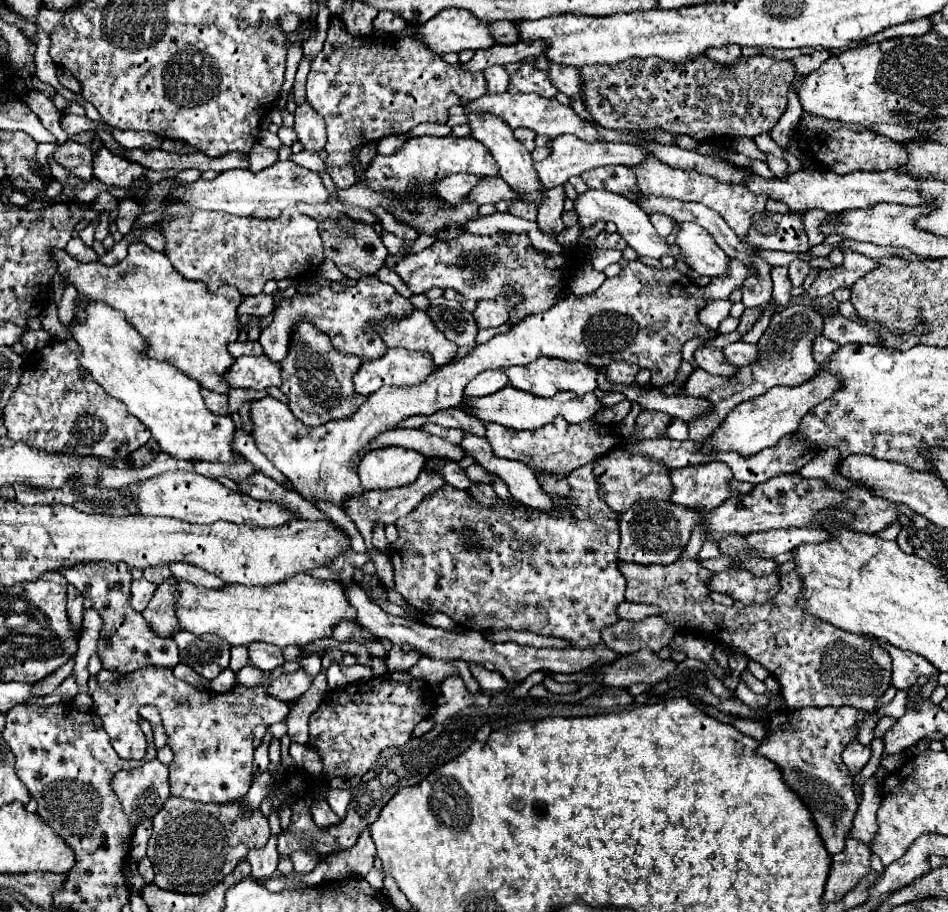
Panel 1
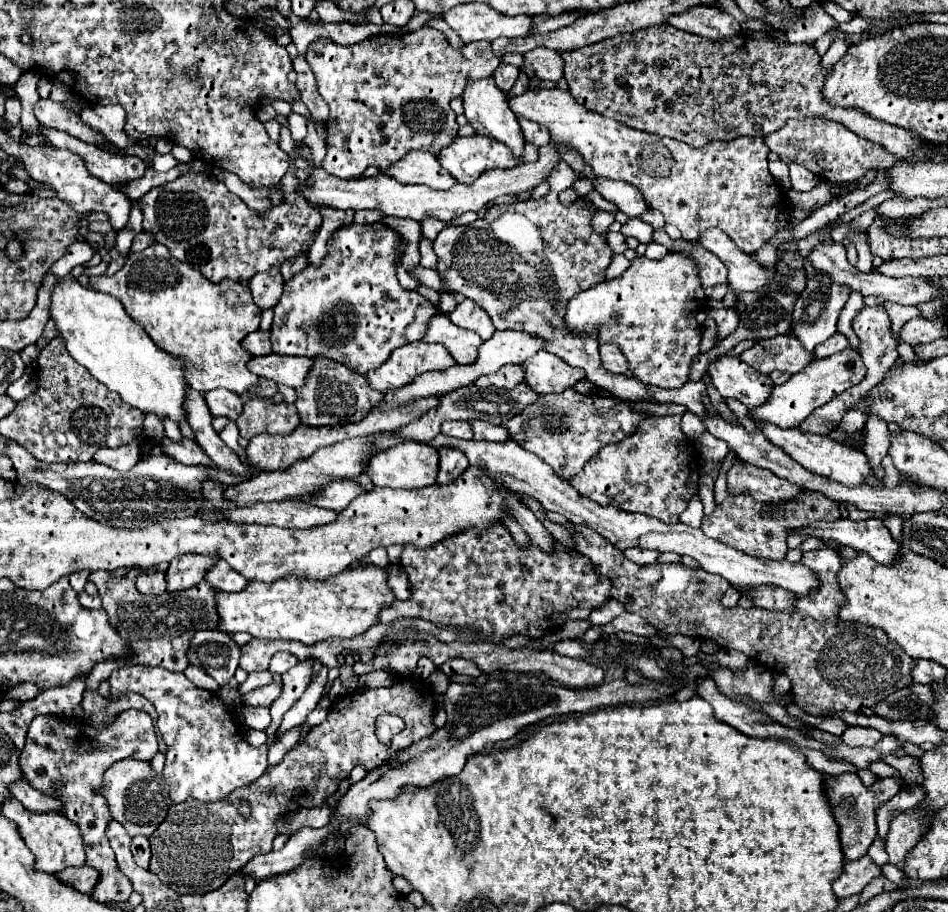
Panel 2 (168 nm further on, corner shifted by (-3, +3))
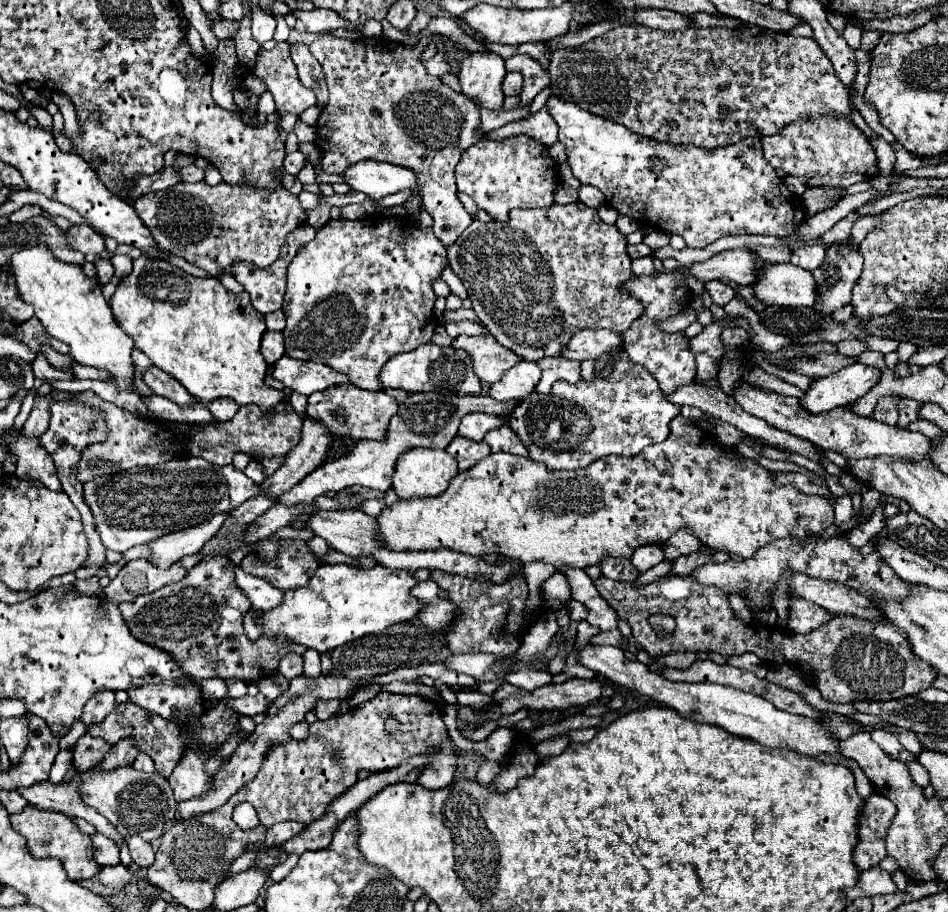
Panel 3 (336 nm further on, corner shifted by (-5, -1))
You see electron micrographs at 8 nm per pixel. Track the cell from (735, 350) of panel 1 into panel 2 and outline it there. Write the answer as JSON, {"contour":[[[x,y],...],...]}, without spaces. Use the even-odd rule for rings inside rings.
{"contour":[[[775,336],[755,342],[755,346],[745,350],[739,358],[761,374],[771,374],[773,370],[797,374],[815,356],[807,356],[807,350],[793,336]]]}

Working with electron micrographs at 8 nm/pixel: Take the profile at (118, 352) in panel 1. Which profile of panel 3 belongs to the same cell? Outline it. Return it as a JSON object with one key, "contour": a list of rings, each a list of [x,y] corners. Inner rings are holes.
{"contour":[[[37,244],[13,254],[5,270],[15,276],[19,298],[35,308],[35,316],[53,338],[71,348],[75,362],[109,370],[117,378],[119,388],[133,386],[133,340],[117,326],[101,294],[101,286],[85,276],[81,266],[61,262],[47,244]]]}

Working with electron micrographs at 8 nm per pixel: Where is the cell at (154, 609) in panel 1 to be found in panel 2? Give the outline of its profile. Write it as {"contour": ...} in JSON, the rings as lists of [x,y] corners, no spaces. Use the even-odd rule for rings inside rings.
{"contour":[[[181,556],[169,564],[167,576],[167,592],[187,590],[203,580],[203,568],[211,568],[217,560],[203,560],[203,556]]]}

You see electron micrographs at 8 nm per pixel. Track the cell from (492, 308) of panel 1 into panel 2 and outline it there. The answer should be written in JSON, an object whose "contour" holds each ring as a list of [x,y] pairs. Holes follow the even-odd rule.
{"contour":[[[471,300],[461,302],[449,314],[449,318],[453,324],[459,324],[461,328],[475,330],[483,340],[487,340],[495,332],[495,326],[491,324],[491,318],[487,316],[487,312],[483,312],[483,308],[475,306],[475,302],[471,302]]]}

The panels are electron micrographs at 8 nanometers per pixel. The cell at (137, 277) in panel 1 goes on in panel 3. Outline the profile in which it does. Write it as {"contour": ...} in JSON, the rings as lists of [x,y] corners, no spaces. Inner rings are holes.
{"contour":[[[139,256],[133,260],[133,272],[119,284],[111,308],[119,326],[133,338],[135,346],[145,352],[157,368],[177,378],[195,400],[211,402],[217,398],[233,398],[239,406],[257,404],[263,412],[271,412],[285,402],[285,392],[265,384],[267,362],[263,362],[259,352],[265,320],[263,314],[251,306],[247,292],[233,294],[225,290],[217,278],[195,278],[171,262],[145,260],[145,256]]]}

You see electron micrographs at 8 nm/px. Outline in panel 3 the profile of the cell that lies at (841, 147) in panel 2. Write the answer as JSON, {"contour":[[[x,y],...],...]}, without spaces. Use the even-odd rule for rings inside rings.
{"contour":[[[819,116],[799,118],[775,136],[761,138],[765,160],[773,168],[783,168],[787,174],[797,176],[807,186],[839,186],[849,188],[857,182],[871,180],[879,174],[877,156],[867,136],[845,116]]]}

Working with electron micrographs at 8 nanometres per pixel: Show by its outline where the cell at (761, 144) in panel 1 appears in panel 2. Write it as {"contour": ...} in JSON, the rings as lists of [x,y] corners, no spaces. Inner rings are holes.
{"contour":[[[559,88],[527,90],[519,96],[507,94],[507,102],[517,118],[545,126],[551,132],[551,142],[563,142],[581,152],[595,176],[637,186],[649,206],[659,210],[667,224],[681,230],[683,240],[695,242],[695,236],[703,228],[719,226],[739,250],[753,254],[777,232],[775,220],[783,208],[783,196],[779,184],[767,170],[765,136],[711,142],[703,150],[679,140],[633,130],[589,112],[569,92]]]}

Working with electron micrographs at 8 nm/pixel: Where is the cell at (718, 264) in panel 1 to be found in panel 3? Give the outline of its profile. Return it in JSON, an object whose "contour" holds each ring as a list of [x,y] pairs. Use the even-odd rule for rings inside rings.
{"contour":[[[793,264],[765,266],[753,290],[767,306],[801,308],[817,304],[817,282],[813,274]]]}

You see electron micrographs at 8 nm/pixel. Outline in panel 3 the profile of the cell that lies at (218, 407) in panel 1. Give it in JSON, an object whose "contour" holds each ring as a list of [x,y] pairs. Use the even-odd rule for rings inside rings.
{"contour":[[[229,398],[213,400],[213,402],[209,402],[209,404],[207,404],[207,408],[211,410],[211,414],[213,414],[213,418],[215,418],[217,422],[231,420],[231,418],[237,414],[237,410],[239,410],[239,406],[237,406],[237,404],[233,404],[233,400],[229,400]]]}

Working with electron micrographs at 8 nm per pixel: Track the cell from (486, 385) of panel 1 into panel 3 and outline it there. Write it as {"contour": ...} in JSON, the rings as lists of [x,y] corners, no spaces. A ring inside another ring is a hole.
{"contour":[[[521,362],[517,366],[513,366],[511,370],[507,370],[503,374],[503,378],[491,386],[489,394],[495,400],[523,400],[525,396],[529,396],[537,382],[541,378],[541,368],[537,366],[537,362]]]}

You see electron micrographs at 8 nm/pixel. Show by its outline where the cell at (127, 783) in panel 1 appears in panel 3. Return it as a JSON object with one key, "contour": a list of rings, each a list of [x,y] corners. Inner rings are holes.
{"contour":[[[133,766],[115,768],[115,770],[87,770],[79,776],[79,794],[83,804],[95,808],[105,816],[123,838],[133,834],[141,836],[145,842],[157,840],[169,822],[175,818],[177,802],[167,778],[159,774],[137,772]]]}

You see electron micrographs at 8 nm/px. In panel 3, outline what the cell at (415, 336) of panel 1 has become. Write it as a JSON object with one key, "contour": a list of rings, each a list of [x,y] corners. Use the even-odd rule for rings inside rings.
{"contour":[[[489,332],[481,336],[459,336],[455,338],[453,346],[463,348],[473,356],[473,366],[477,370],[477,376],[485,384],[499,382],[505,370],[521,362],[521,356],[497,344],[497,340]]]}

